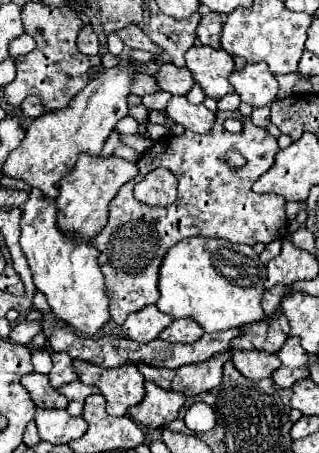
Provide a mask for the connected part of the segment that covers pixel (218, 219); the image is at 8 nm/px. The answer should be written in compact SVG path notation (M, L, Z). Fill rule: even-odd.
M239 110L217 112L215 128L209 134L195 134L189 130L185 130L181 136L169 134L153 142L153 146L141 154L137 162L137 178L127 182L111 200L109 222L93 240L99 250L99 266L105 276L109 314L117 324L123 324L131 312L157 302L161 262L169 248L183 238L223 238L229 242L255 246L257 242L269 244L287 236L285 198L255 194L251 190L253 182L273 166L275 154L277 140L265 128L257 128L249 118L241 116ZM227 118L241 120L243 130L239 134L227 132L223 128ZM231 148L247 160L245 166L229 166L225 154ZM159 166L169 168L179 178L177 200L167 208L147 206L133 196L133 186Z

